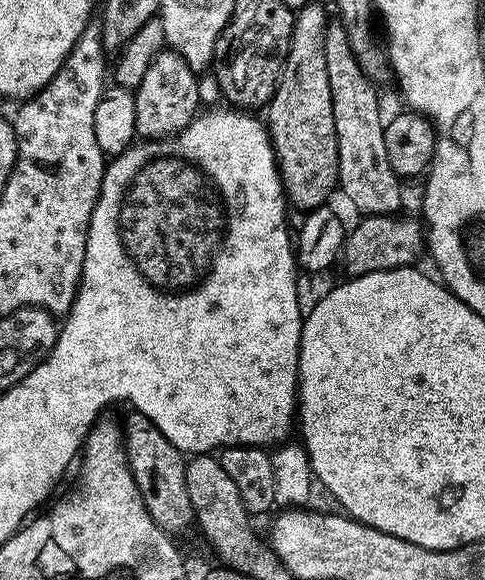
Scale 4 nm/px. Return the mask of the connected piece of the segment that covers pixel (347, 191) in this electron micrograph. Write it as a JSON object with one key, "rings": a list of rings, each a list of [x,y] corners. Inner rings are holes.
{"rings":[[[339,22],[326,26],[325,59],[332,94],[333,119],[337,134],[337,154],[340,156],[338,187],[347,200],[368,216],[389,216],[398,213],[403,204],[401,177],[389,166],[389,154],[385,154],[385,116],[379,113],[376,89],[367,81],[350,49],[346,30]]]}

